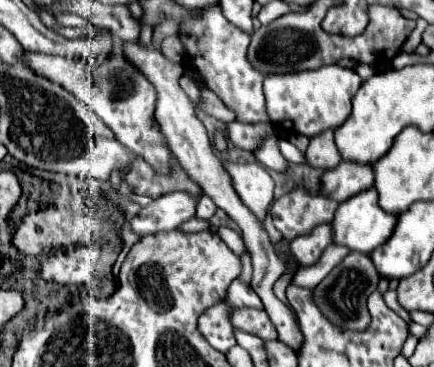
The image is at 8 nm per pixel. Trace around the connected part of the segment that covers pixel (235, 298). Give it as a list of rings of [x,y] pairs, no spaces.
[[[235,279],[235,281],[231,283],[229,293],[227,293],[227,299],[229,299],[229,303],[231,303],[233,307],[237,307],[239,303],[243,303],[243,305],[249,305],[249,307],[259,307],[259,309],[263,309],[263,303],[261,303],[259,295],[257,295],[251,287],[247,287],[245,283],[241,283],[239,279]]]

